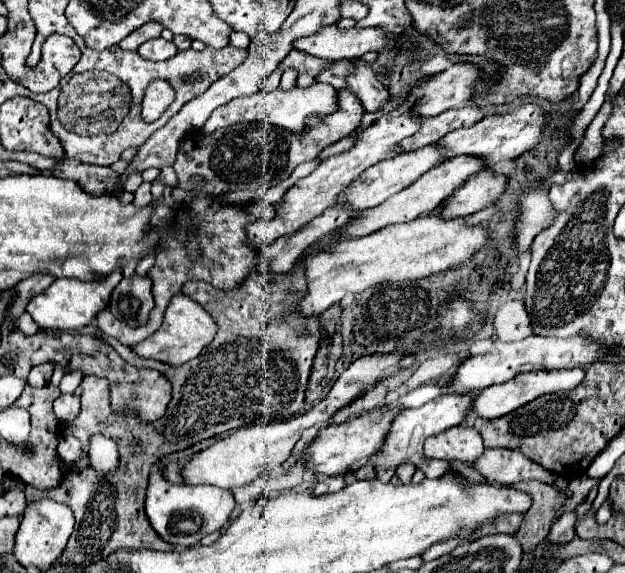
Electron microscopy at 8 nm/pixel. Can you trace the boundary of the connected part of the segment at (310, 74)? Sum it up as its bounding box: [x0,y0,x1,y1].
[295,55,333,87]

